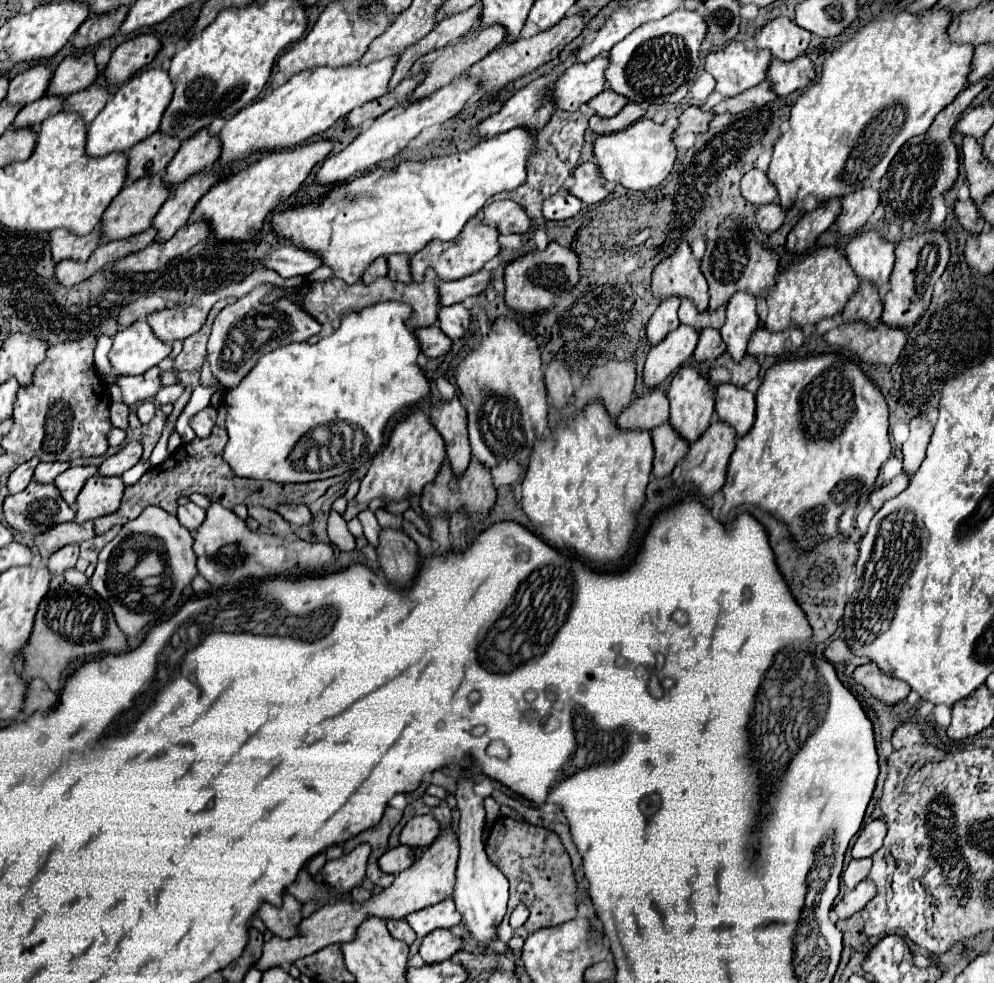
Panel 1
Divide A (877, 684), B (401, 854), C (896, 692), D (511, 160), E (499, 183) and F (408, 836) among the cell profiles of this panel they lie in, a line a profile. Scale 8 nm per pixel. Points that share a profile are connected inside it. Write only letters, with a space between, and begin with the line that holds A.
A C
B
D E
F

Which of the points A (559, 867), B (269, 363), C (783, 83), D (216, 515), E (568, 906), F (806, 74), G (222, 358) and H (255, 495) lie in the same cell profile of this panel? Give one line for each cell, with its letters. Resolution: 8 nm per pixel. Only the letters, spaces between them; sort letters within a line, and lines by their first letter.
A E
B
C F
D
G
H

